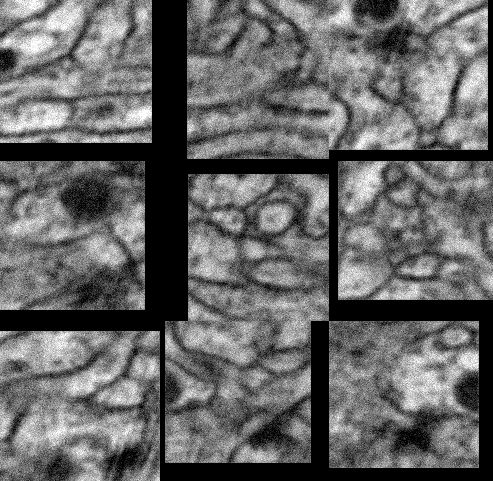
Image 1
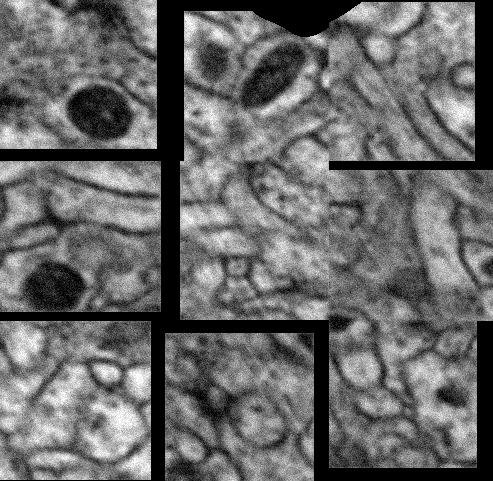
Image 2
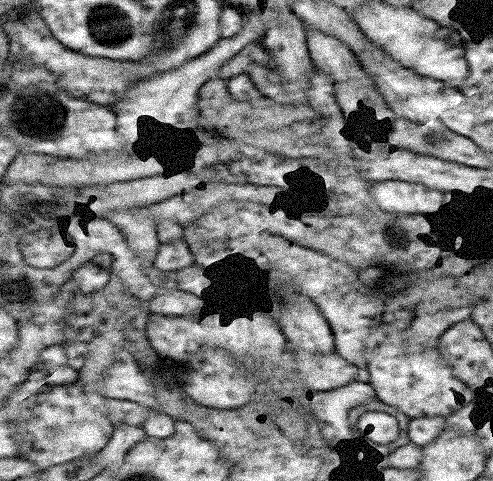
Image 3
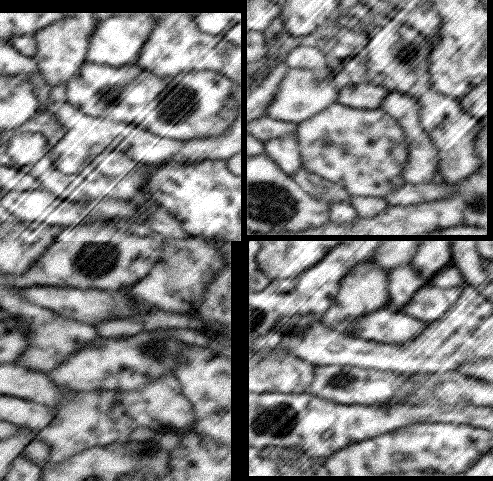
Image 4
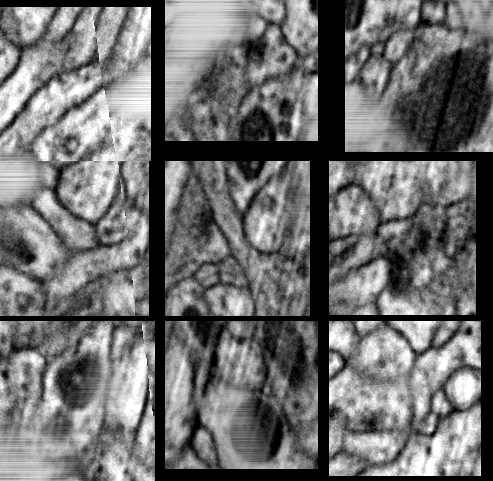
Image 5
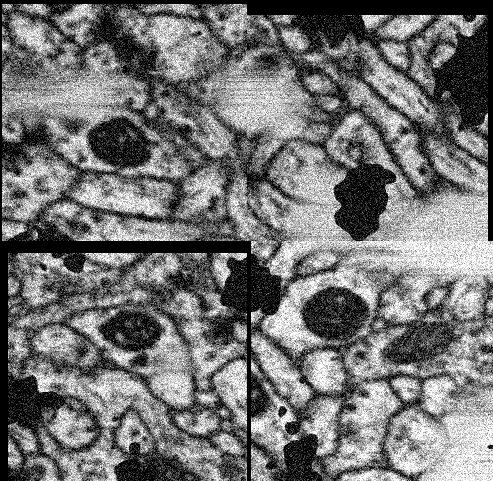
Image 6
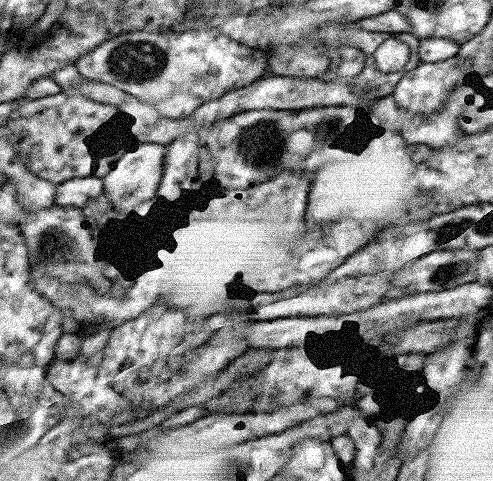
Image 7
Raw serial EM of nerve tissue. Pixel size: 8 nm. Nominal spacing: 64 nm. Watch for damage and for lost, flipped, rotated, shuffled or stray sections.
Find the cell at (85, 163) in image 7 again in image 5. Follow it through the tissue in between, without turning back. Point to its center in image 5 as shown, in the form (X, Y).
(386, 354)

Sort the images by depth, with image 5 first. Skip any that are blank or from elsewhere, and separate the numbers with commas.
5, 6, 2, 3, 1, 4, 7

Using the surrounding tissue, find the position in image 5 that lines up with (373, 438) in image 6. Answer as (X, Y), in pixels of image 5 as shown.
(378, 397)

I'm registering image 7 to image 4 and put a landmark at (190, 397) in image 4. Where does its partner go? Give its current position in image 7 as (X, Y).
(56, 393)

